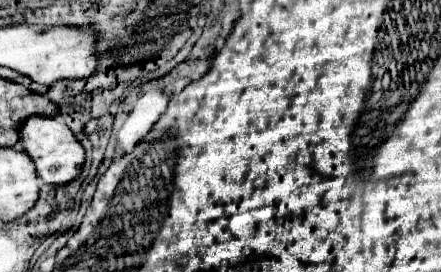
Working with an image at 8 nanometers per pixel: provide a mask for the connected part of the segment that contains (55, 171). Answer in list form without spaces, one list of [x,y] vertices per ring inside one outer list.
[[[30,116],[22,126],[20,126],[20,142],[26,148],[26,154],[36,162],[36,170],[42,182],[54,184],[54,186],[64,186],[76,180],[82,172],[82,166],[86,162],[86,152],[82,144],[76,140],[72,130],[64,124],[60,124],[56,118],[46,118],[46,116]]]

